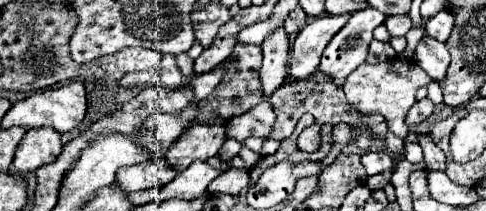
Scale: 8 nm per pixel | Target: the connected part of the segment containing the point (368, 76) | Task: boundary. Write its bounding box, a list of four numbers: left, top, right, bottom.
[344,59,431,139]

